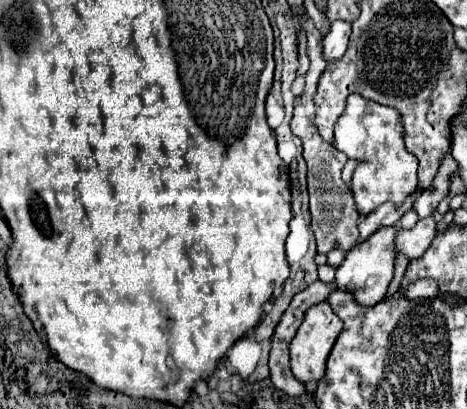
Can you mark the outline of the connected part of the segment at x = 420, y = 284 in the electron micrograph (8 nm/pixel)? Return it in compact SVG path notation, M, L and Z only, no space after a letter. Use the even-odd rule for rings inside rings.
M417 280L413 284L407 286L407 290L403 292L403 296L407 300L415 300L415 298L431 298L431 296L437 296L439 290L437 290L437 282L435 280Z

